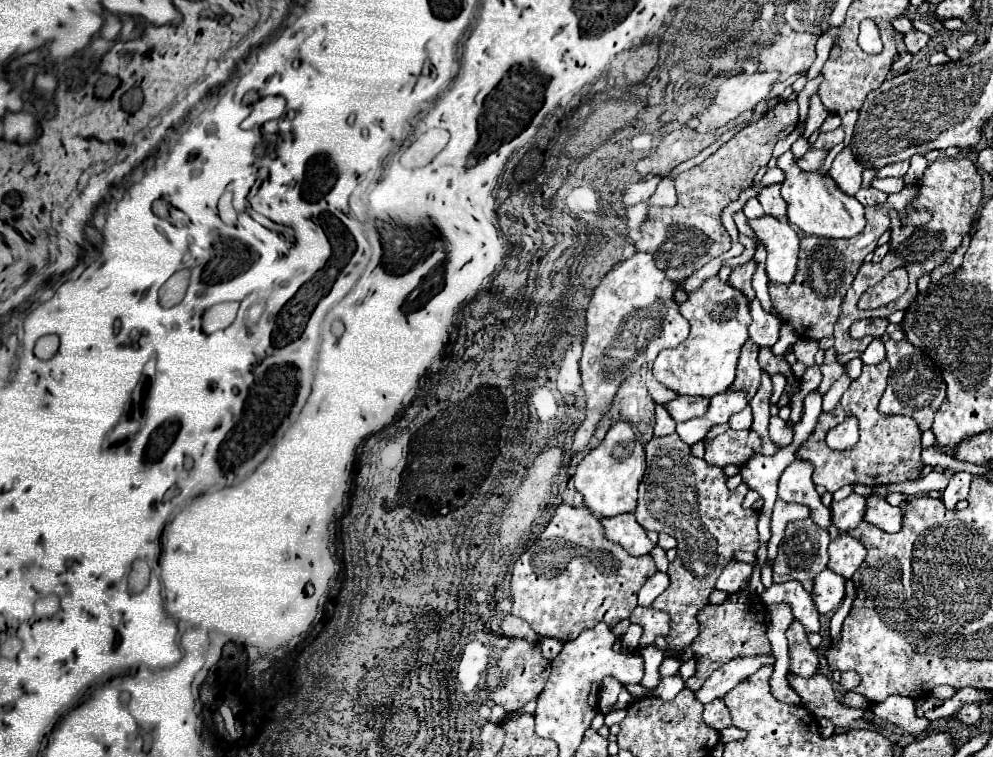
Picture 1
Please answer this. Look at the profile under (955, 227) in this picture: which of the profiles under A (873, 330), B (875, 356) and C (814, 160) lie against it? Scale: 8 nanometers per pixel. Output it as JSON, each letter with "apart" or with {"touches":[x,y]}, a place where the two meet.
{"A":{"touches":[879,317]},"B":{"touches":[866,346]},"C":"apart"}

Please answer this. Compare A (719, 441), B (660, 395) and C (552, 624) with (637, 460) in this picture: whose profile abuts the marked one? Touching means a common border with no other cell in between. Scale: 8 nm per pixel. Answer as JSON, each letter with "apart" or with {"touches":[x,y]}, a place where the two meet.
{"A":"apart","B":"apart","C":{"touches":[592,512]}}

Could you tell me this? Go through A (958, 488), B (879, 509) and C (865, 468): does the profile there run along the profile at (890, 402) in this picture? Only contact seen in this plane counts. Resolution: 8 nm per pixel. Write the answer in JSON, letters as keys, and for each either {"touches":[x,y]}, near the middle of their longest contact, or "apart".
{"A":"apart","B":"apart","C":{"touches":[895,413]}}

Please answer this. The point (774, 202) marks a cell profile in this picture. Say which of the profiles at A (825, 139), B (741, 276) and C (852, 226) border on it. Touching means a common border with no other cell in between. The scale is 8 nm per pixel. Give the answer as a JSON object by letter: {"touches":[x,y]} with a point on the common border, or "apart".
{"A":"apart","B":"apart","C":{"touches":[785,202]}}

